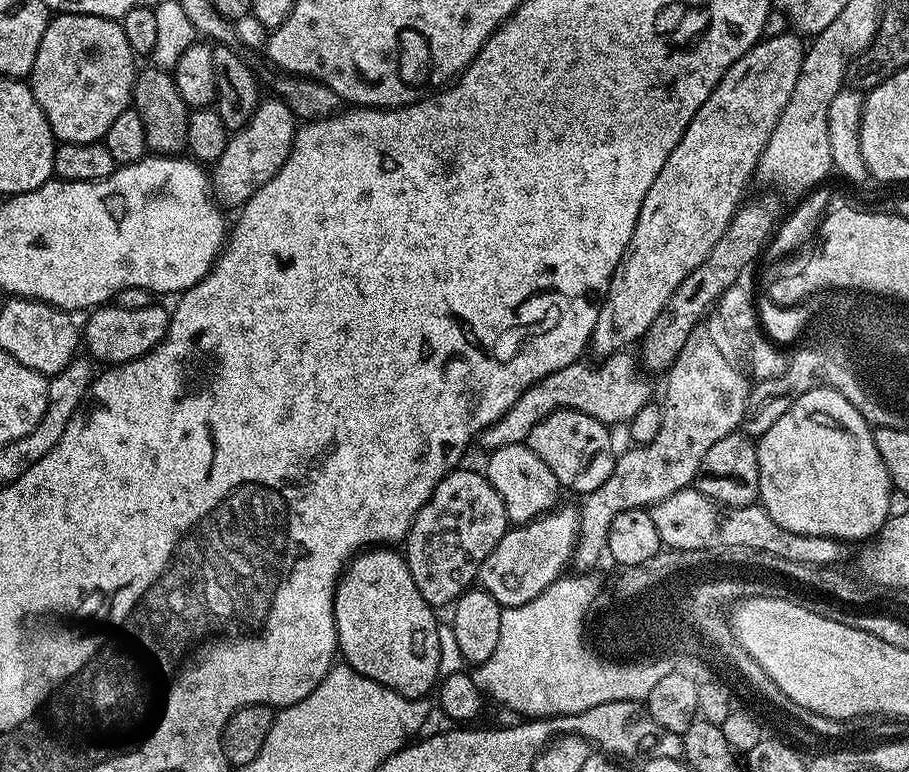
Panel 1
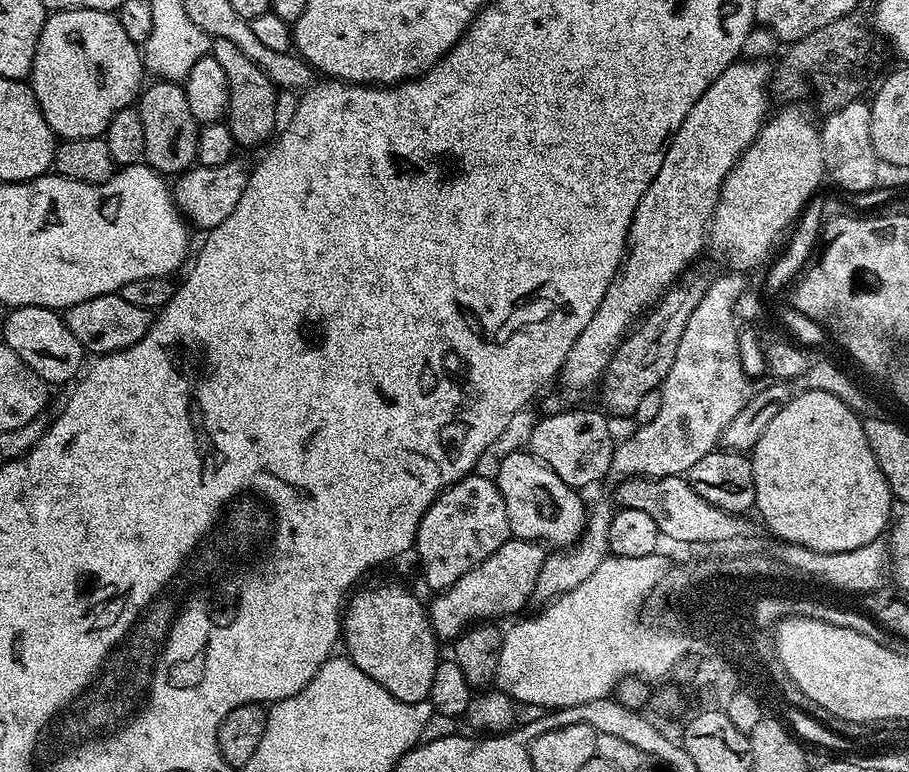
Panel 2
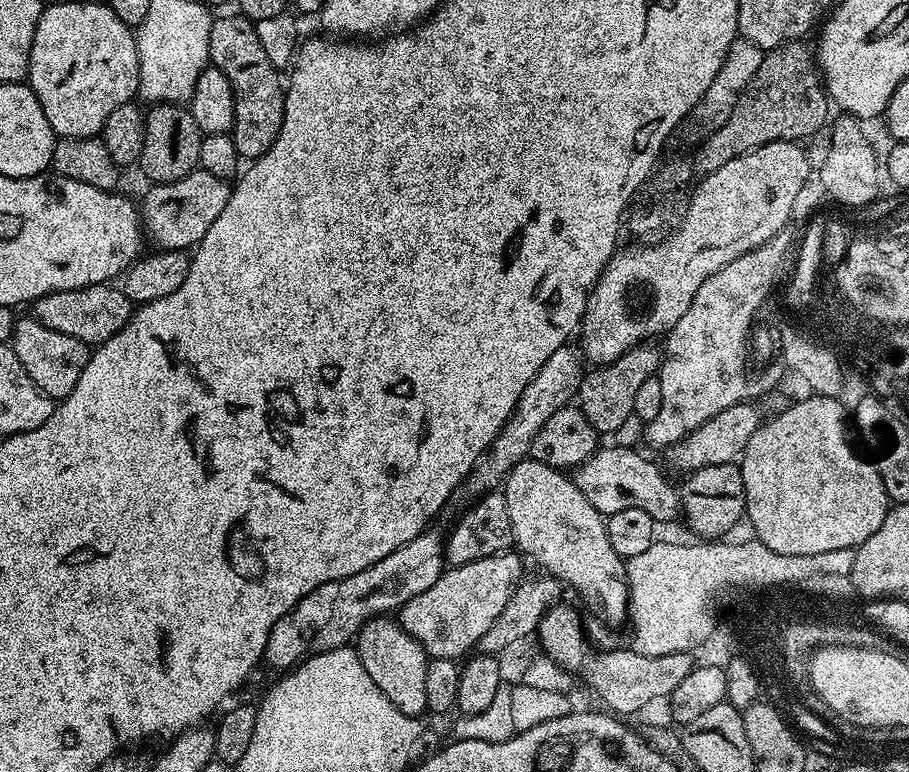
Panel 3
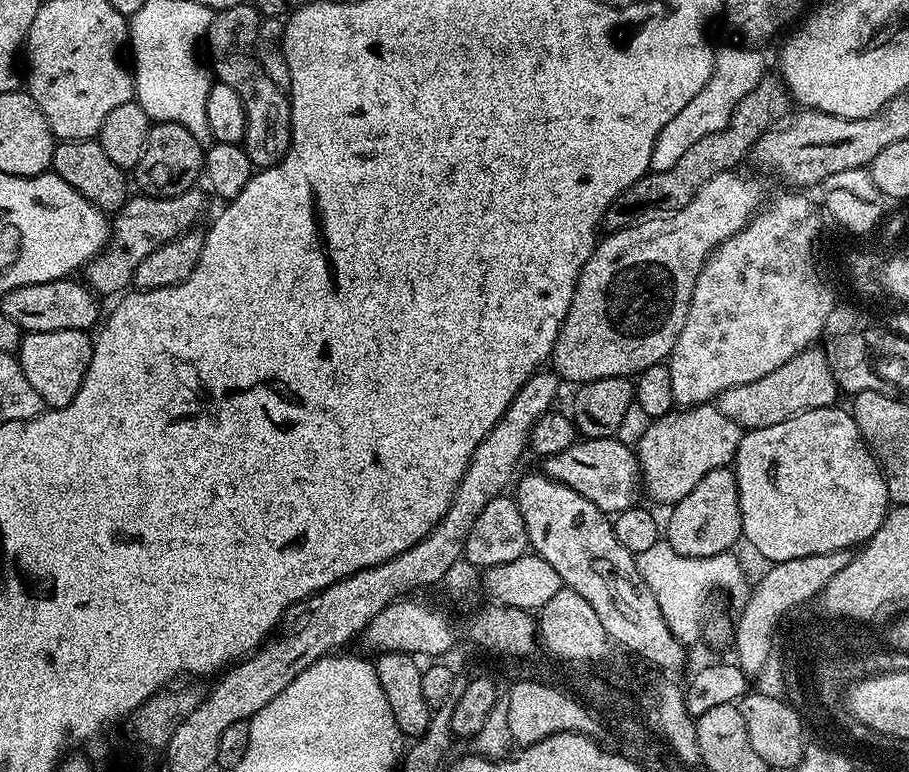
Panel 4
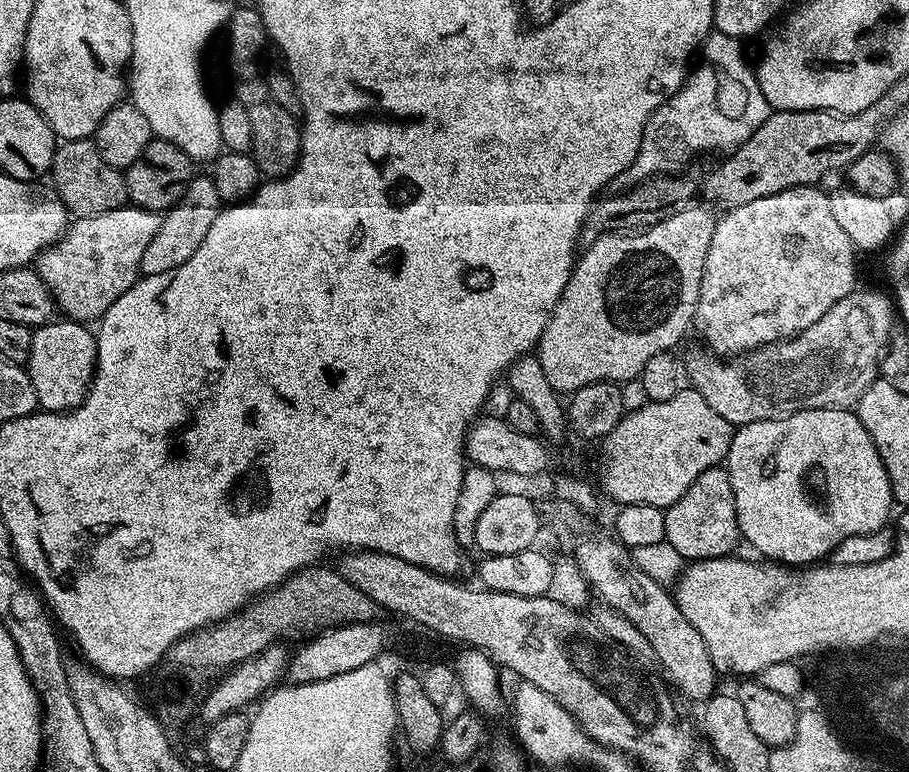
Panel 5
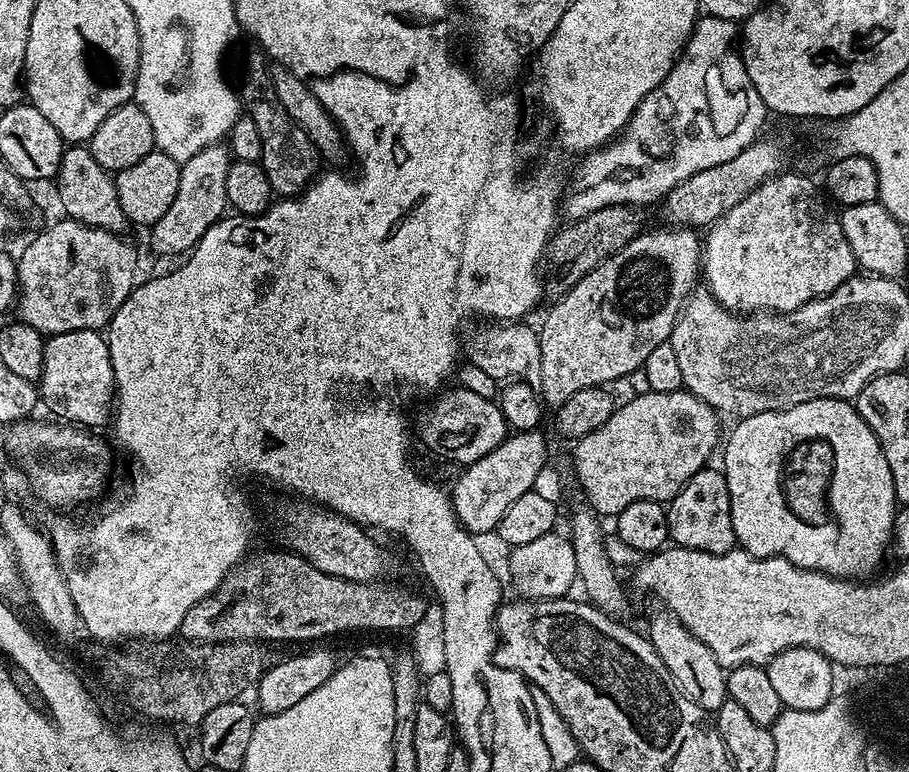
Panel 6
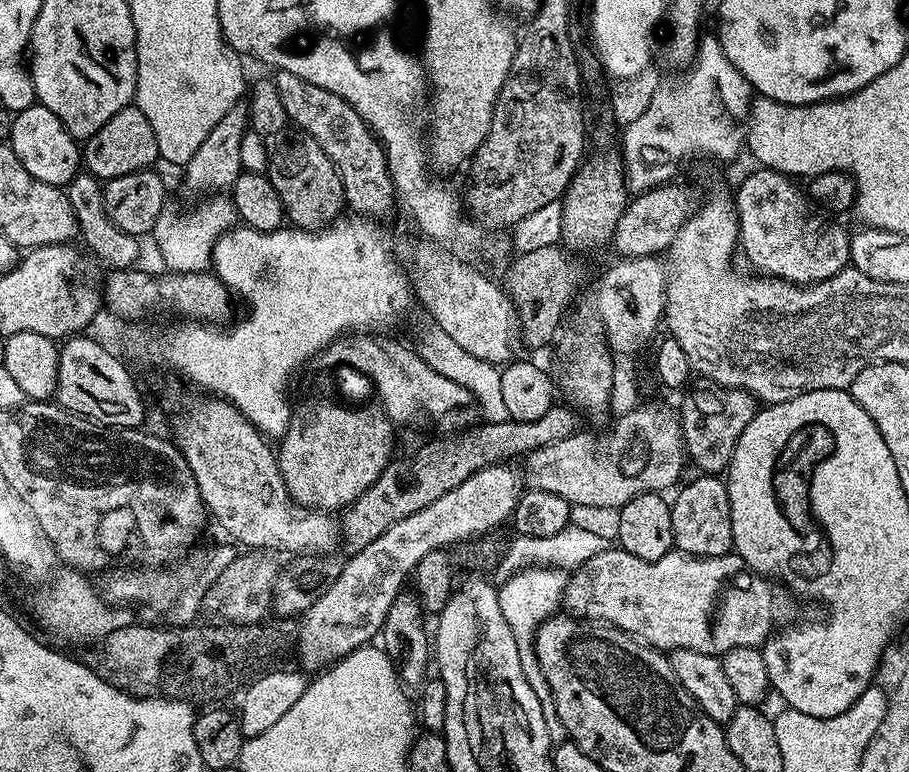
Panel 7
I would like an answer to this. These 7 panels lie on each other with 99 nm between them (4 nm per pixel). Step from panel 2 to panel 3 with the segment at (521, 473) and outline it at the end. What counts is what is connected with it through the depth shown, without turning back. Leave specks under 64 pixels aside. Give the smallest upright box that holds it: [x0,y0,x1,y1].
[502,458,630,626]

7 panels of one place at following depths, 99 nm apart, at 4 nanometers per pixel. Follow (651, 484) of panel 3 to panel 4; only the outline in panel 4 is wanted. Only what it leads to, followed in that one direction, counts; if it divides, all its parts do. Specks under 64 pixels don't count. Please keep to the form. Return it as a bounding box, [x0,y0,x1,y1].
[543,438,642,514]

